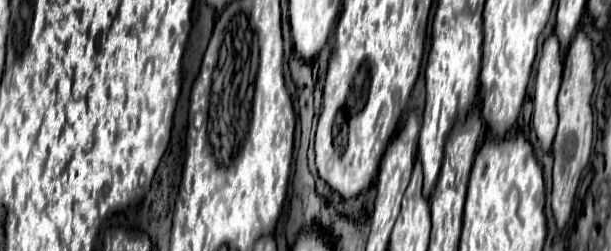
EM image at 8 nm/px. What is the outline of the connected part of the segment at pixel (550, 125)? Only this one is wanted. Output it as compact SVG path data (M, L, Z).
M550 35L542 45L542 55L536 73L536 93L534 93L534 113L532 127L542 143L544 151L550 151L556 133L556 95L562 77L562 53L556 35Z

